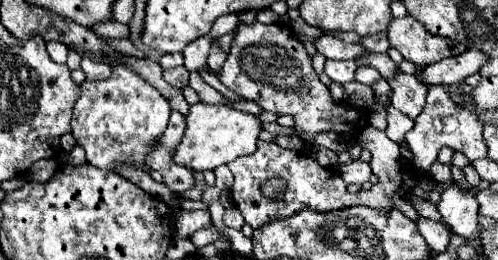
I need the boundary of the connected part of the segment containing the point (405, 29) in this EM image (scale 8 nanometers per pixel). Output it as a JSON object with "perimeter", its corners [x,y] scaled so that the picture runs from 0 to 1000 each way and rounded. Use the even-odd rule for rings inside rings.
{"perimeter":[[[825,62],[789,69],[777,131],[785,177],[797,185],[813,231],[845,262],[873,246],[890,223],[930,208],[938,192],[934,169],[922,169],[906,146],[861,131],[853,100],[841,77],[829,77]]]}

